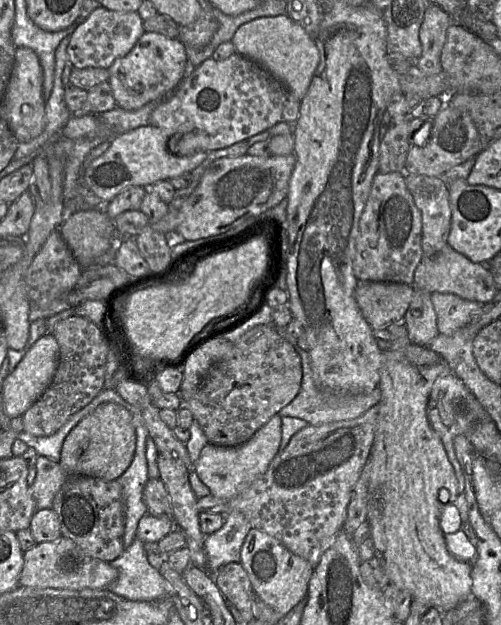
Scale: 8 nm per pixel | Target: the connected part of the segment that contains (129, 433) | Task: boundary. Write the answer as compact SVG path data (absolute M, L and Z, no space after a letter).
M104 403L83 418L66 437L60 465L67 476L88 476L116 480L130 466L136 449L132 414L116 403Z

